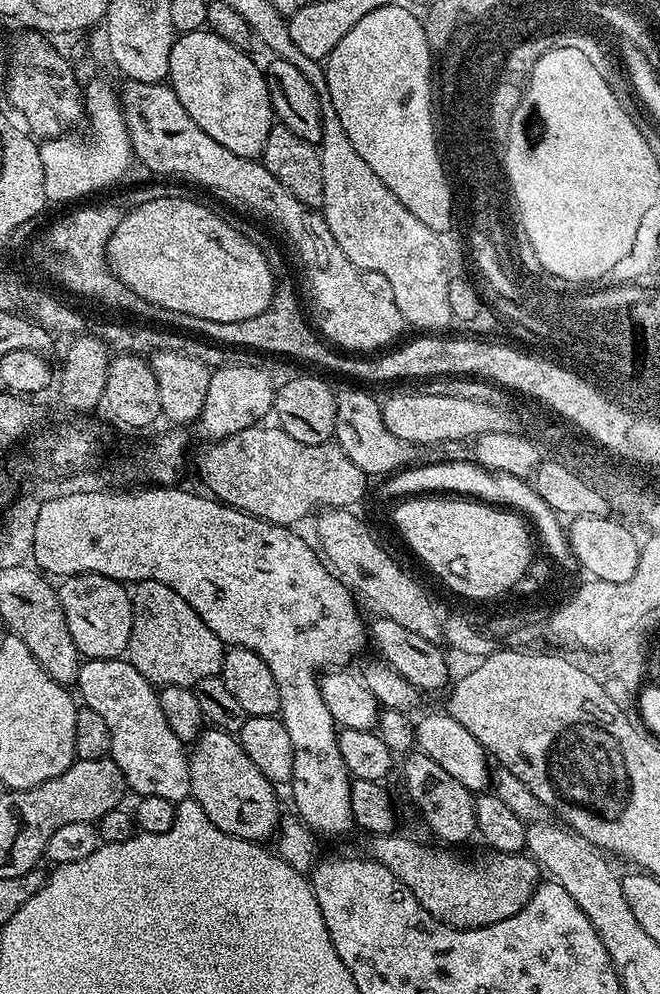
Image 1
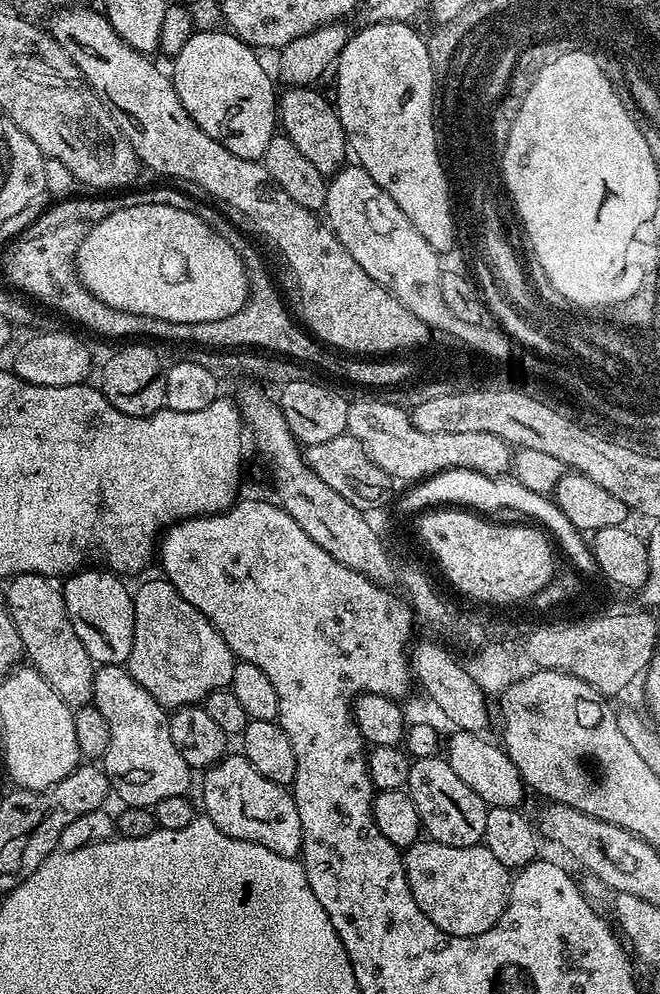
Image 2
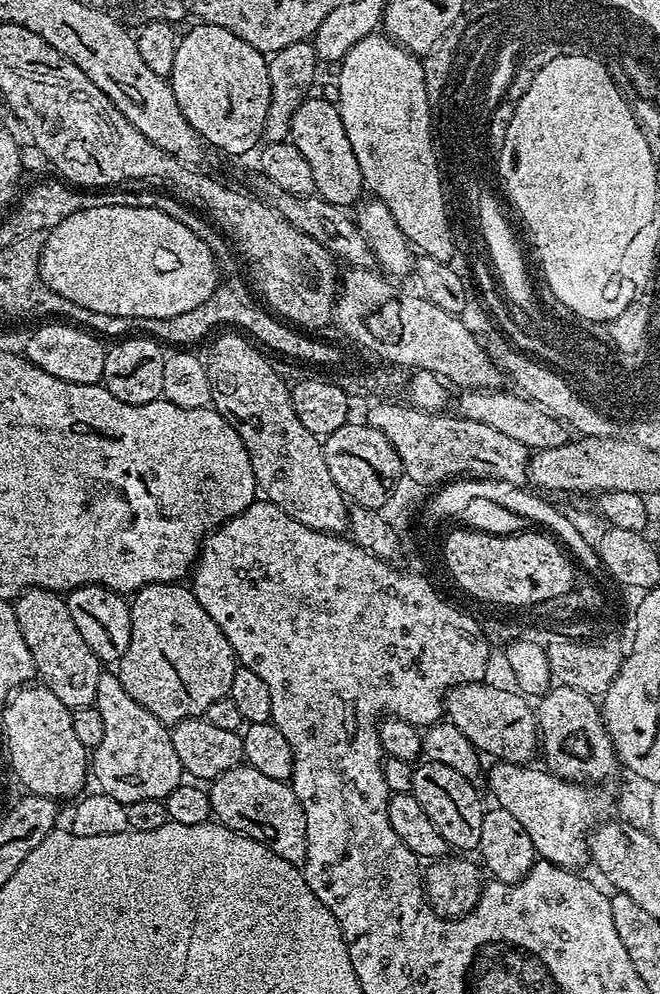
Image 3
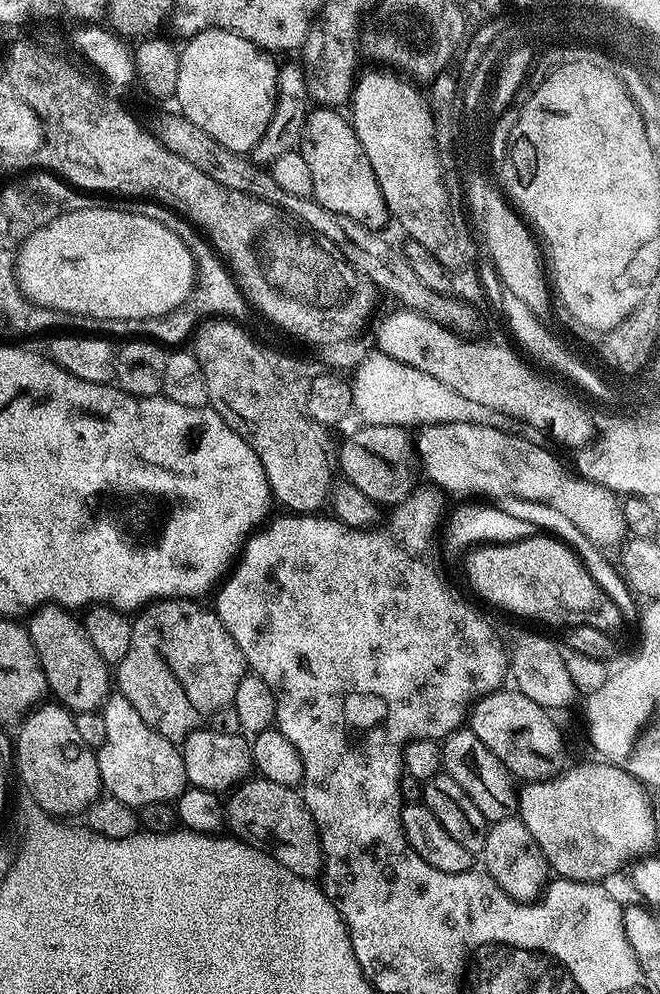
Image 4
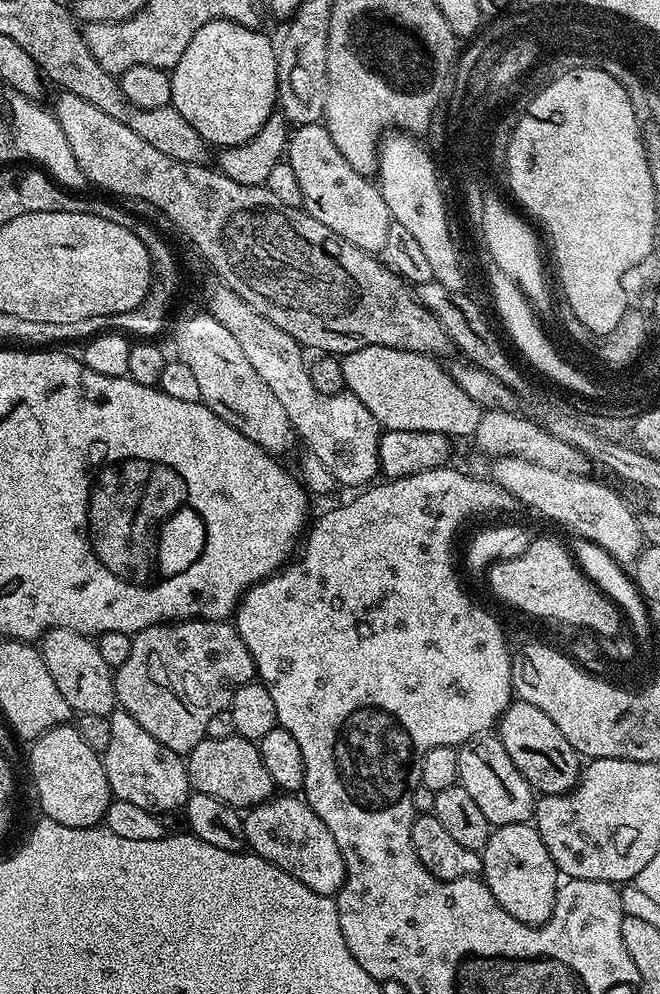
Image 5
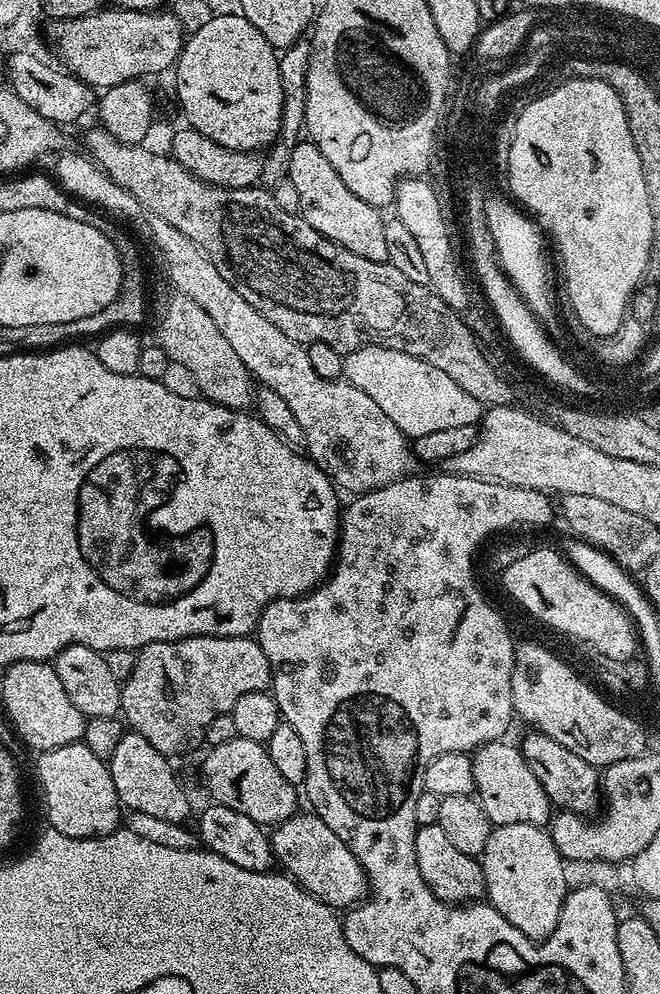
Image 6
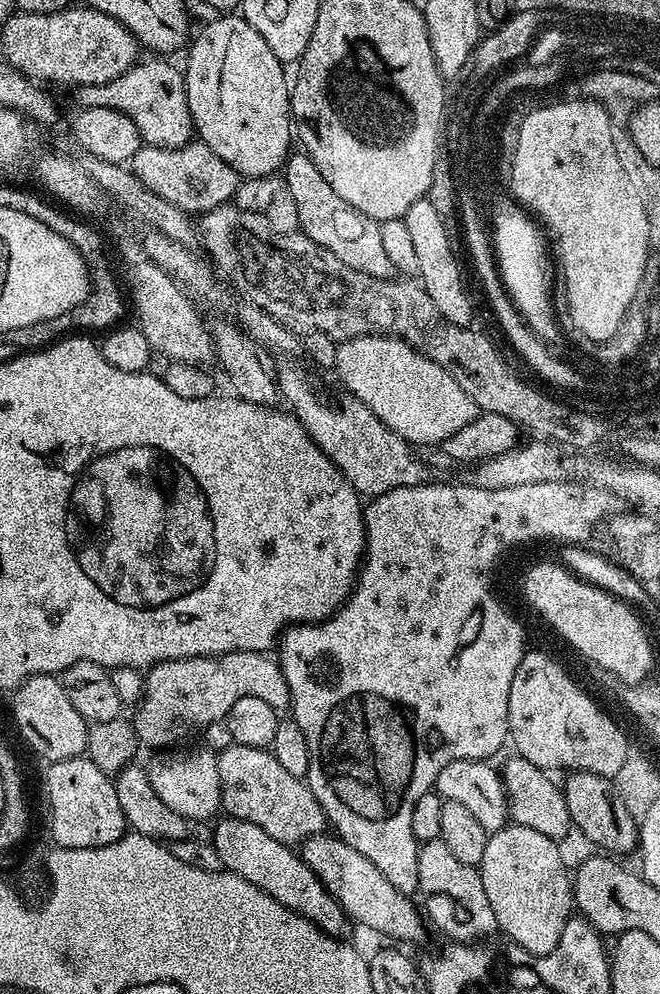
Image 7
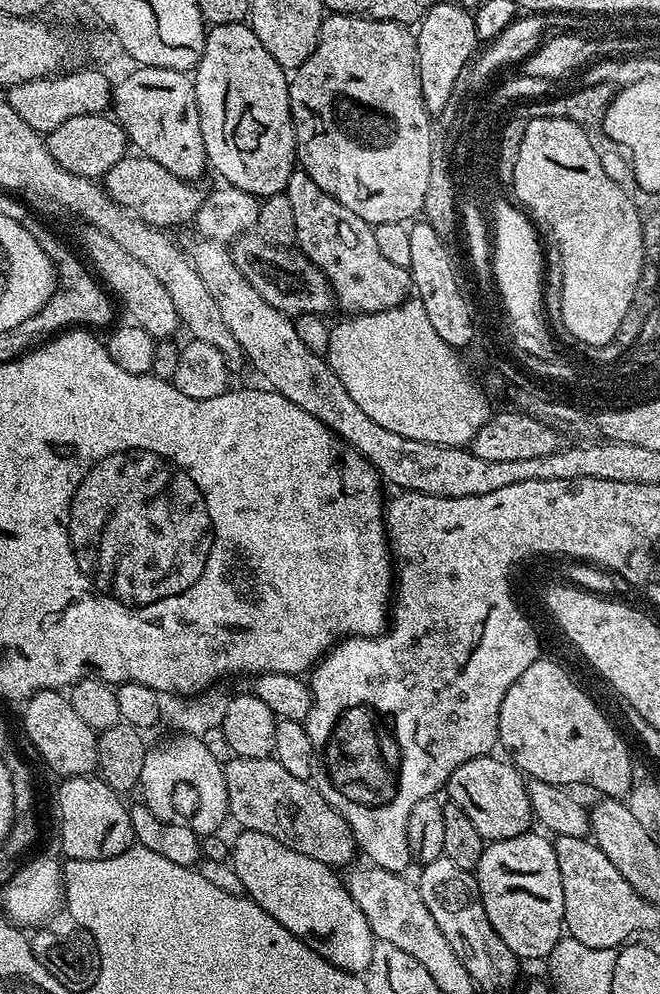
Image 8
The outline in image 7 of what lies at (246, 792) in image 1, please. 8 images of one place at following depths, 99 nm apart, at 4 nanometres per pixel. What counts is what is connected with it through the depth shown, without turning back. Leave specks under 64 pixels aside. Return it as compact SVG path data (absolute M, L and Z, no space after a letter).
M335 834L311 836L310 839L304 841L299 853L306 862L306 866L310 866L310 870L314 870L314 874L322 882L322 886L326 886L330 895L340 903L345 917L352 919L353 916L362 927L369 928L370 931L377 932L380 936L389 936L392 939L389 941L392 942L400 942L396 940L404 939L408 944L416 944L423 938L426 920L417 901L415 904L409 893L398 890L398 886L394 886L394 882L390 882L390 878L386 878L386 874L382 874L382 870L378 870L378 866L374 866L374 862L370 862L370 858L362 858L362 854L358 854L358 850L351 848L345 840Z

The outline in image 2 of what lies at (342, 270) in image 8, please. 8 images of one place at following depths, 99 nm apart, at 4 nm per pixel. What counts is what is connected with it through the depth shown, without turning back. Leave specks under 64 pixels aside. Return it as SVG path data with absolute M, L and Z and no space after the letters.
M288 86L279 93L278 96L278 124L282 129L283 135L290 138L290 142L294 142L294 146L298 146L298 150L302 150L302 155L317 168L317 170L325 176L331 178L340 168L346 164L346 159L350 149L348 140L344 137L344 127L340 121L340 115L336 113L333 101L328 100L317 89L312 86Z

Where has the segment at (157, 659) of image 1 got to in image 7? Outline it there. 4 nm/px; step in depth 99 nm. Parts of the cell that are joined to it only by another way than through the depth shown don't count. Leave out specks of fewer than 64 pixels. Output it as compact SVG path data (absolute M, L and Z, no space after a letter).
M227 652L221 656L195 656L181 660L163 660L147 669L144 677L144 697L135 709L134 723L136 738L141 745L151 750L168 750L179 745L187 736L203 733L206 726L224 720L230 706L238 702L238 698L258 698L266 702L277 714L284 714L291 709L290 686L282 674L279 663L271 660L271 655L262 652Z

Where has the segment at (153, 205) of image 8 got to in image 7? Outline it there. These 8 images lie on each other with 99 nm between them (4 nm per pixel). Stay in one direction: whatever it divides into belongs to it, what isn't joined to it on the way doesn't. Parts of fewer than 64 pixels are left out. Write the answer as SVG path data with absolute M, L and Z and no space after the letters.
M189 142L180 148L142 146L134 154L130 167L133 174L158 198L189 214L203 214L229 203L242 181L240 173L230 166L230 162L222 162L210 146L199 142Z

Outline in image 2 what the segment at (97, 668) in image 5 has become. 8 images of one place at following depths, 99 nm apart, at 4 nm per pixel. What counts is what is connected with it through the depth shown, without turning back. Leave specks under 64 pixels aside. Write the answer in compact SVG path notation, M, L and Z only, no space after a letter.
M36 572L19 573L7 584L2 598L8 604L18 638L22 638L27 663L50 682L50 690L54 690L69 708L75 710L92 703L97 665L93 664L90 654L86 654L86 646L82 646L78 634L74 634L74 622L70 622L70 614L66 614L63 591L57 585L55 588L49 577L39 576Z

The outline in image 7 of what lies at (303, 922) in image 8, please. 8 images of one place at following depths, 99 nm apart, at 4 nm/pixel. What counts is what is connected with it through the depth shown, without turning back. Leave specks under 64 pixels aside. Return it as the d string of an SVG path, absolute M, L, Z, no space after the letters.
M233 816L223 819L215 821L212 844L218 850L218 858L222 858L225 869L246 878L246 882L254 882L258 890L270 894L275 900L282 902L282 906L294 910L299 916L306 917L328 935L339 937L346 923L342 906L330 895L326 886L322 886L314 870L306 866L299 851L270 838L270 834L266 834L262 826L254 826L254 822L246 822Z

